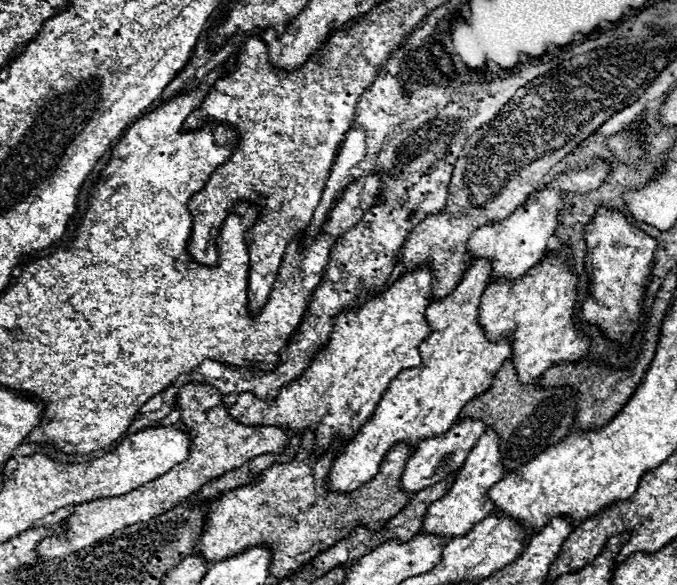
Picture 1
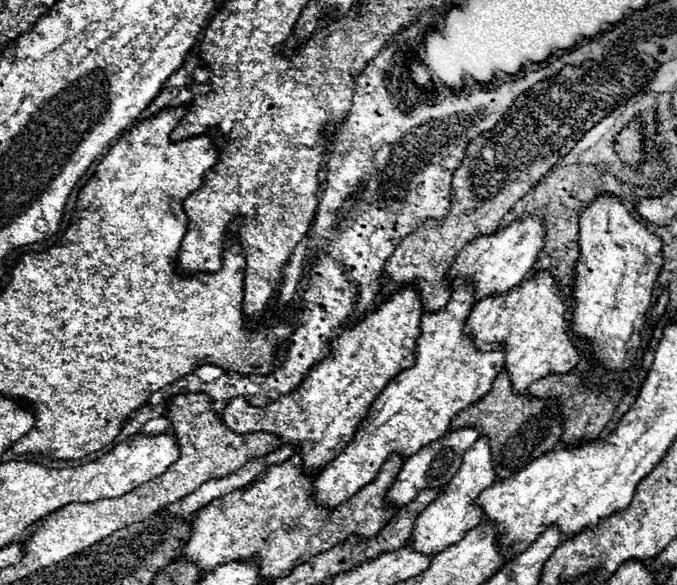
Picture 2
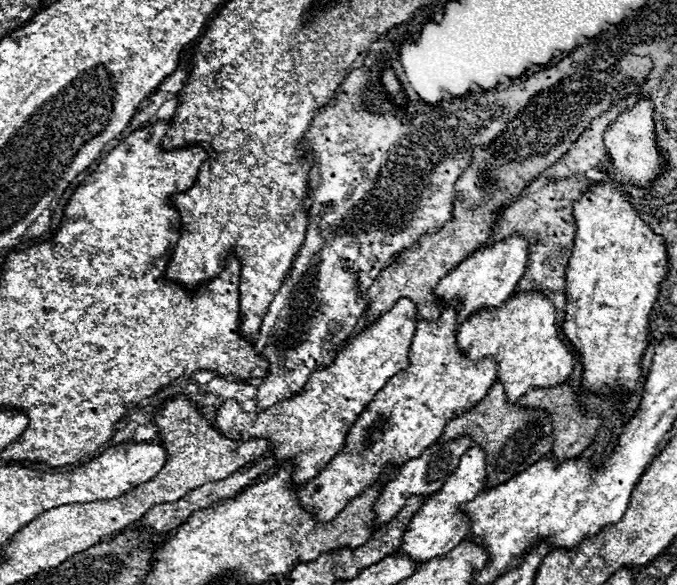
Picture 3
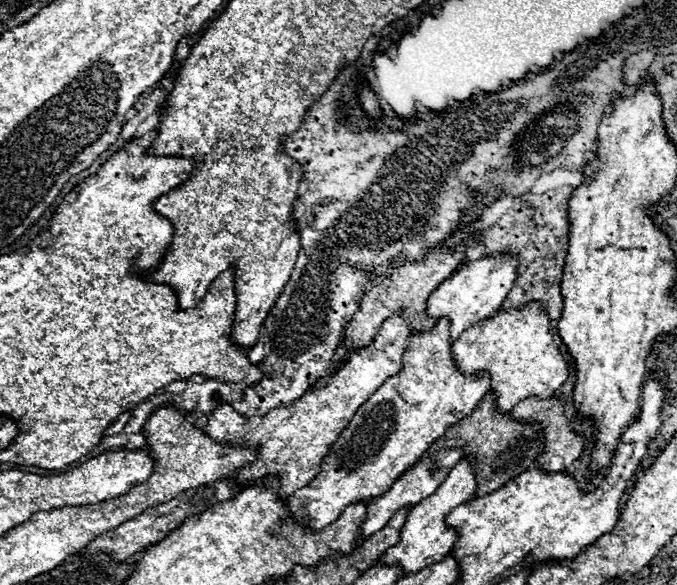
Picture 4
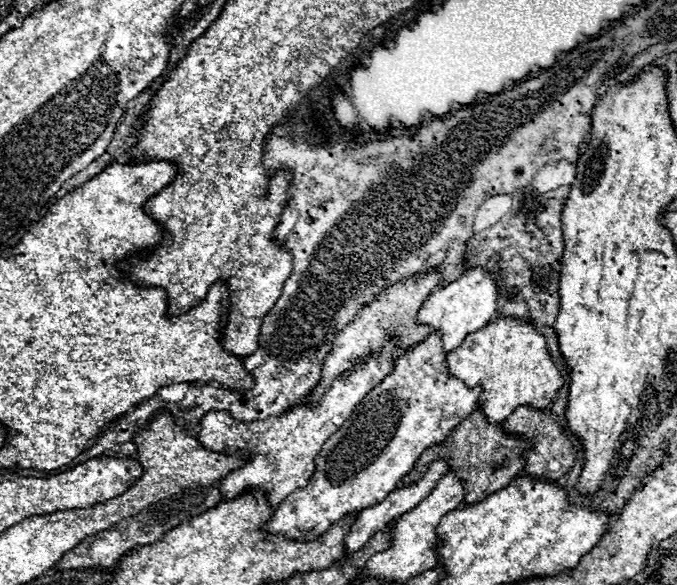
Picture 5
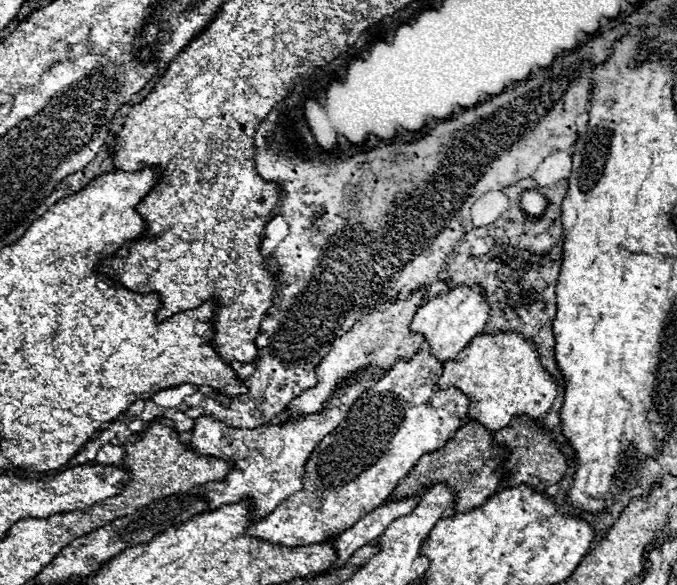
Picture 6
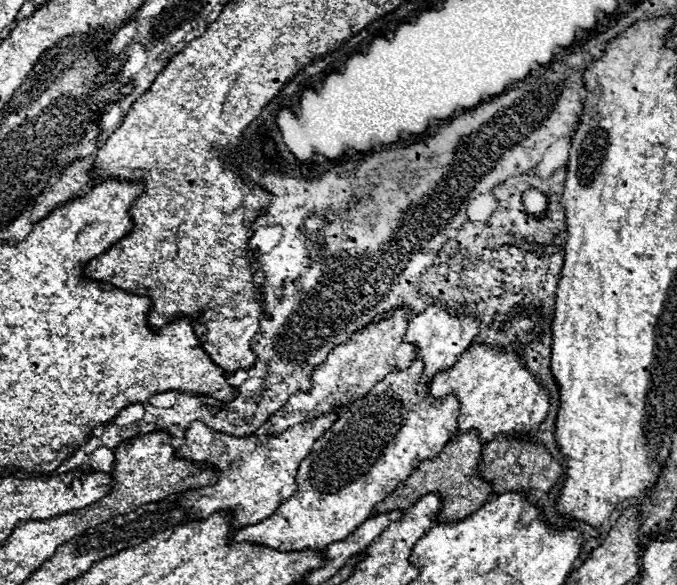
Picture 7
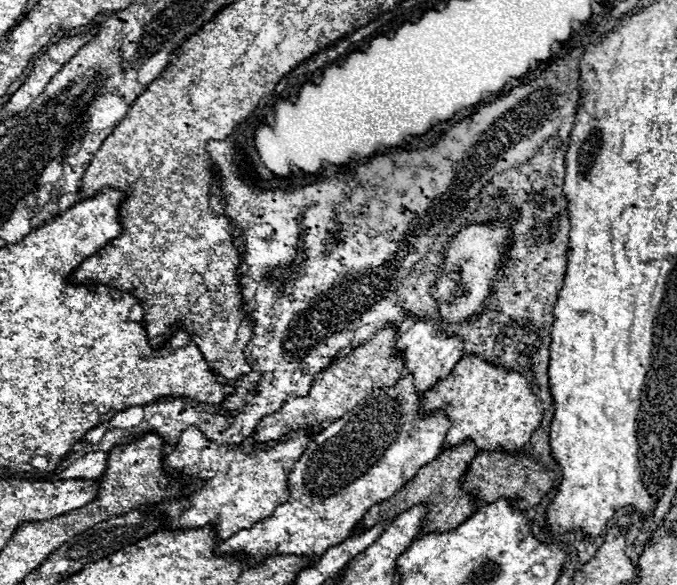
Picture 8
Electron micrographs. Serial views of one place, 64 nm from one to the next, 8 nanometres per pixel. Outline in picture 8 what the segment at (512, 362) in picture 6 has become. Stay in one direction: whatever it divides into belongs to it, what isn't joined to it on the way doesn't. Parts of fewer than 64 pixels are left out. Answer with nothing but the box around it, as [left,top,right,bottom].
[420,356,542,452]

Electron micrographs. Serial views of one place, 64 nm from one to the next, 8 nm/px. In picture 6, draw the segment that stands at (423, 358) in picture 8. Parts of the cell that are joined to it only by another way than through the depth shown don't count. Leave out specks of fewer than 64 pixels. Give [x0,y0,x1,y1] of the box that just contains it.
[412,286,488,364]

